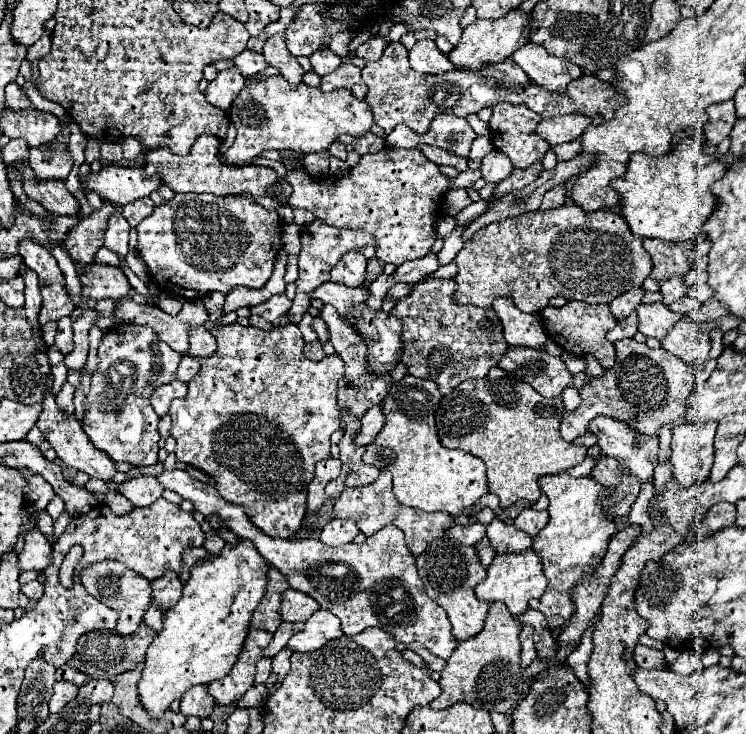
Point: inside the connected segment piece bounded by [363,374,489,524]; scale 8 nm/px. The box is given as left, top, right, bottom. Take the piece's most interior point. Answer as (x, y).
(427, 476)

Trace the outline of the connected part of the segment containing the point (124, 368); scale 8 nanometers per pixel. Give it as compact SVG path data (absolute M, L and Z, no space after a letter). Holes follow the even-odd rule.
M117 324L101 340L97 356L99 356L99 364L97 364L93 376L91 376L91 388L89 388L89 394L87 394L87 400L85 400L85 416L83 416L83 430L85 430L87 438L91 440L91 444L97 450L105 452L115 462L129 462L129 464L135 464L135 466L157 464L157 450L159 450L157 424L159 424L159 416L155 414L153 406L149 404L149 398L151 398L155 388L159 388L163 384L169 384L177 378L175 372L177 372L177 364L181 360L181 354L177 354L165 342L159 342L157 334L149 326ZM151 344L157 344L159 350L161 350L161 354L159 354L161 356L161 368L163 368L161 374L153 372Z

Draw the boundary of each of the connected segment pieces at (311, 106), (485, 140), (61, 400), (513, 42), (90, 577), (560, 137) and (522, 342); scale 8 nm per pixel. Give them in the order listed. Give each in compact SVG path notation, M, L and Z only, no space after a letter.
M269 76L255 84L245 84L229 108L229 120L237 128L237 138L225 150L229 162L245 162L257 158L263 150L295 150L295 152L321 152L327 150L335 136L351 134L363 136L373 126L373 114L365 100L357 100L347 90L323 92L307 84L289 86L283 76Z
M477 136L473 146L471 146L471 160L483 160L489 152L493 152L495 146L491 144L491 138L489 136Z
M65 382L65 384L61 386L59 394L57 394L57 404L59 404L59 408L61 408L63 412L67 412L67 414L73 414L73 392L75 392L75 388L73 388L69 382Z
M511 10L507 16L499 20L475 20L471 26L467 26L461 34L461 42L451 50L449 60L459 70L479 72L481 68L489 64L503 62L527 42L529 42L527 40L527 14L519 14L517 10Z
M103 560L103 562L89 564L87 568L83 568L79 572L79 578L81 578L81 584L85 586L85 590L89 594L93 594L97 600L105 602L109 608L119 610L121 618L119 618L119 624L117 624L115 630L121 636L133 634L139 628L139 624L143 622L143 616L145 616L145 612L149 608L149 600L151 600L149 580L145 580L141 574L133 572L131 568L127 568L119 560Z
M565 114L565 116L541 120L537 134L543 140L547 140L551 146L557 146L563 142L577 140L587 130L589 124L591 120L587 120L587 116L583 114Z
M507 296L493 300L493 310L503 326L503 336L509 346L541 348L547 340L541 320L535 314L521 312Z

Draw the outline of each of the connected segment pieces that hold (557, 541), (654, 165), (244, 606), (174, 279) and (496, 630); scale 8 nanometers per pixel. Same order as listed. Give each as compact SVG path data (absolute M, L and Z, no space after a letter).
M567 472L549 474L539 478L541 492L549 498L549 524L537 534L533 548L543 560L543 572L549 580L547 590L541 598L531 600L531 608L545 614L549 628L559 628L573 612L571 590L583 580L585 574L595 570L607 552L607 544L615 532L613 518L601 506L603 498L609 498L609 488L599 484L595 478L573 478Z
M689 137L681 140L675 150L661 156L633 154L627 172L615 178L611 188L621 196L619 214L639 238L663 238L667 242L699 240L705 236L705 222L715 210L711 184L727 172L725 164L715 156L705 154L699 142Z
M251 540L225 544L221 554L209 554L191 568L181 600L163 618L163 632L147 648L139 696L151 716L161 718L171 702L191 686L211 684L231 672L245 644L251 616L265 594L267 568L267 560Z
M247 192L217 198L213 194L175 194L173 200L157 206L151 216L135 228L139 236L137 250L145 260L153 282L167 294L185 300L199 300L209 292L227 294L235 286L263 288L273 272L277 250L281 246L281 222L277 212L255 204Z
M493 602L485 620L485 628L471 640L459 642L453 656L447 660L445 670L441 672L441 696L431 702L431 706L443 710L453 706L455 702L467 702L475 708L495 710L501 714L509 714L523 696L523 676L521 676L521 644L519 634L523 626L515 620L505 604Z

